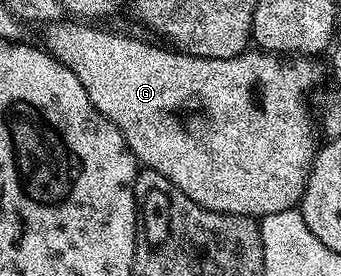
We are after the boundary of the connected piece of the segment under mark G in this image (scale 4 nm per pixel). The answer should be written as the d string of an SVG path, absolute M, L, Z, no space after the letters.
M74 21L51 23L46 29L48 31L46 50L62 66L69 67L74 73L74 77L78 77L78 81L82 81L82 89L86 89L86 93L92 104L98 109L98 113L105 115L120 130L126 145L145 168L162 173L179 191L186 193L186 197L190 197L199 207L205 207L207 211L222 211L226 215L263 217L291 211L299 204L301 196L304 195L304 186L308 183L308 173L312 170L312 163L316 159L318 150L314 115L313 112L312 115L308 112L308 107L304 104L304 90L312 83L312 74L316 71L316 67L312 63L315 62L296 61L293 62L296 64L291 67L288 64L291 62L281 61L275 54L265 53L259 49L249 49L244 54L235 55L229 59L197 59L195 55L177 53L175 50L172 50L173 52L163 51L160 47L150 47L138 39L110 35L108 32L98 31L94 27L97 26L79 25Z

